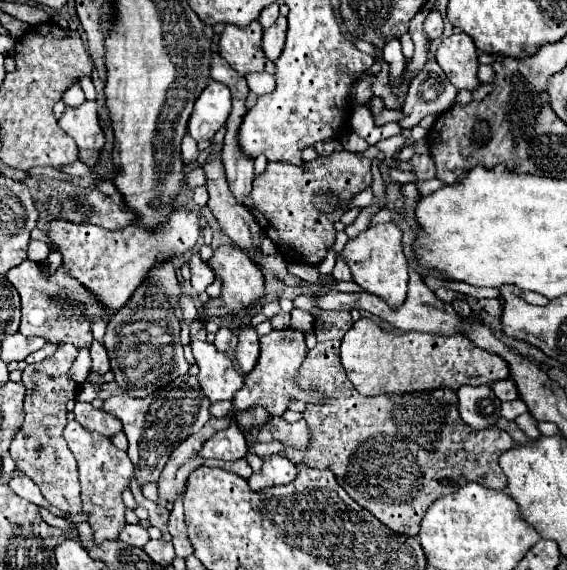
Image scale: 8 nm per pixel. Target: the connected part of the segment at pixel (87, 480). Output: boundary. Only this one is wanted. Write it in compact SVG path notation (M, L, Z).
M70 419L64 427L64 439L68 443L68 449L74 453L78 461L78 473L80 473L80 485L82 485L82 511L88 513L88 523L94 531L96 541L104 539L118 539L118 533L122 525L126 523L124 511L126 505L122 503L122 491L128 487L130 477L134 475L134 465L128 459L128 455L112 445L108 437L102 437L98 433L86 431L78 421Z

